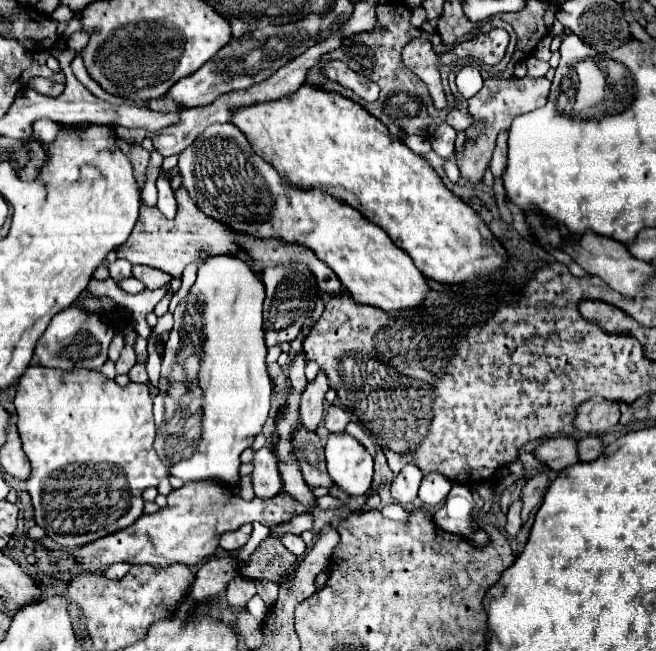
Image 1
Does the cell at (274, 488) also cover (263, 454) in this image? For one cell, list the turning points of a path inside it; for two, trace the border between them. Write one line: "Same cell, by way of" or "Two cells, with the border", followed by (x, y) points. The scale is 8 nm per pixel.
Same cell, by way of (271, 467)

